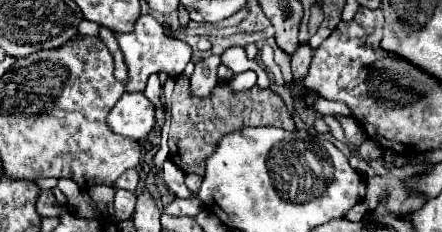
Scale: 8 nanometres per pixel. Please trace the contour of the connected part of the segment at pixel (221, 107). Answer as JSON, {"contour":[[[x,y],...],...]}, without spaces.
{"contour":[[[176,77],[176,87],[174,95],[170,99],[172,107],[172,125],[170,125],[170,135],[168,135],[168,145],[170,145],[170,161],[180,167],[184,173],[196,173],[204,175],[206,169],[206,159],[216,151],[218,141],[228,135],[238,131],[240,127],[280,127],[286,131],[294,131],[294,121],[284,105],[284,101],[272,91],[272,89],[262,89],[254,85],[252,89],[244,93],[232,93],[226,83],[218,83],[216,89],[212,91],[212,99],[198,99],[190,93],[190,85],[186,77]]]}

